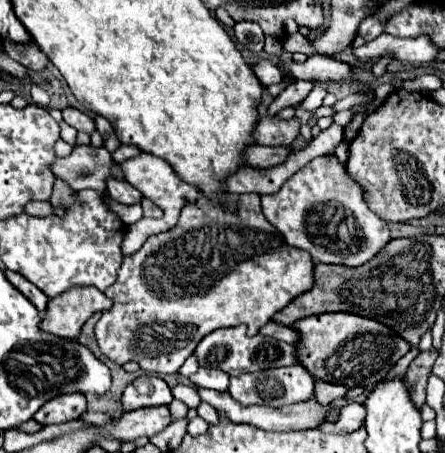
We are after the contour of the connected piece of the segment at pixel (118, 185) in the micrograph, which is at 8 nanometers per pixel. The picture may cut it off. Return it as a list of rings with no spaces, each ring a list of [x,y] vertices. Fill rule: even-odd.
[[[111,176],[107,180],[107,194],[121,204],[137,204],[143,200],[143,194],[139,190],[135,190],[129,182],[117,176]]]

